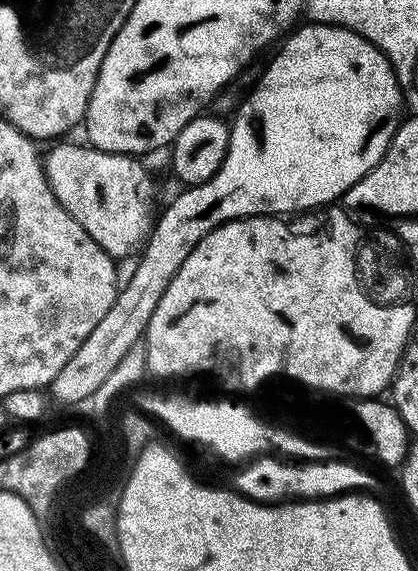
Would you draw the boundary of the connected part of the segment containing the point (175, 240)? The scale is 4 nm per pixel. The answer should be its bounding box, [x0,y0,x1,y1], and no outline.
[50,22,402,404]

